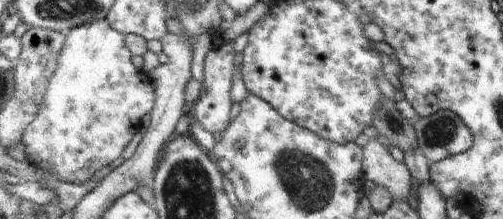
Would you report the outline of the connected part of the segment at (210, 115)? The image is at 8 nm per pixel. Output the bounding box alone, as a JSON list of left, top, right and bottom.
[190,40,236,134]

